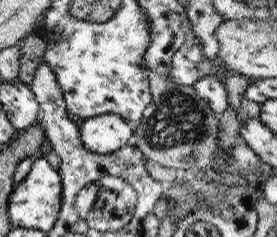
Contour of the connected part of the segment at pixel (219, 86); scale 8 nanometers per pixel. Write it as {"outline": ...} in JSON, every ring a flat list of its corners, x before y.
{"outline":[[219,56,209,61,215,67,215,72,197,81,194,85,194,90,199,99,208,103,209,107,217,115,220,115,228,107,225,81,226,73,229,71,221,63]]}

